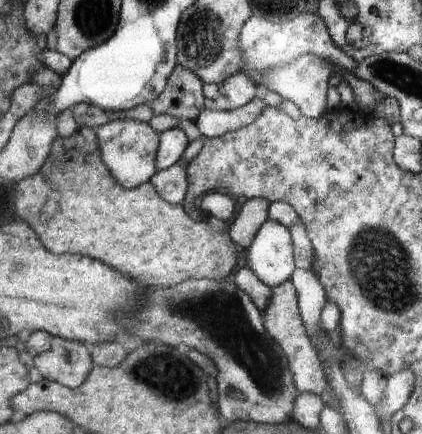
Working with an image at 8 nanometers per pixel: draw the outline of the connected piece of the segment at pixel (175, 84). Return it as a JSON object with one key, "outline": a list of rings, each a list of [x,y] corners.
{"outline":[[[178,65],[167,80],[163,94],[150,104],[151,111],[155,116],[167,114],[195,122],[205,109],[203,85],[192,71]]]}

